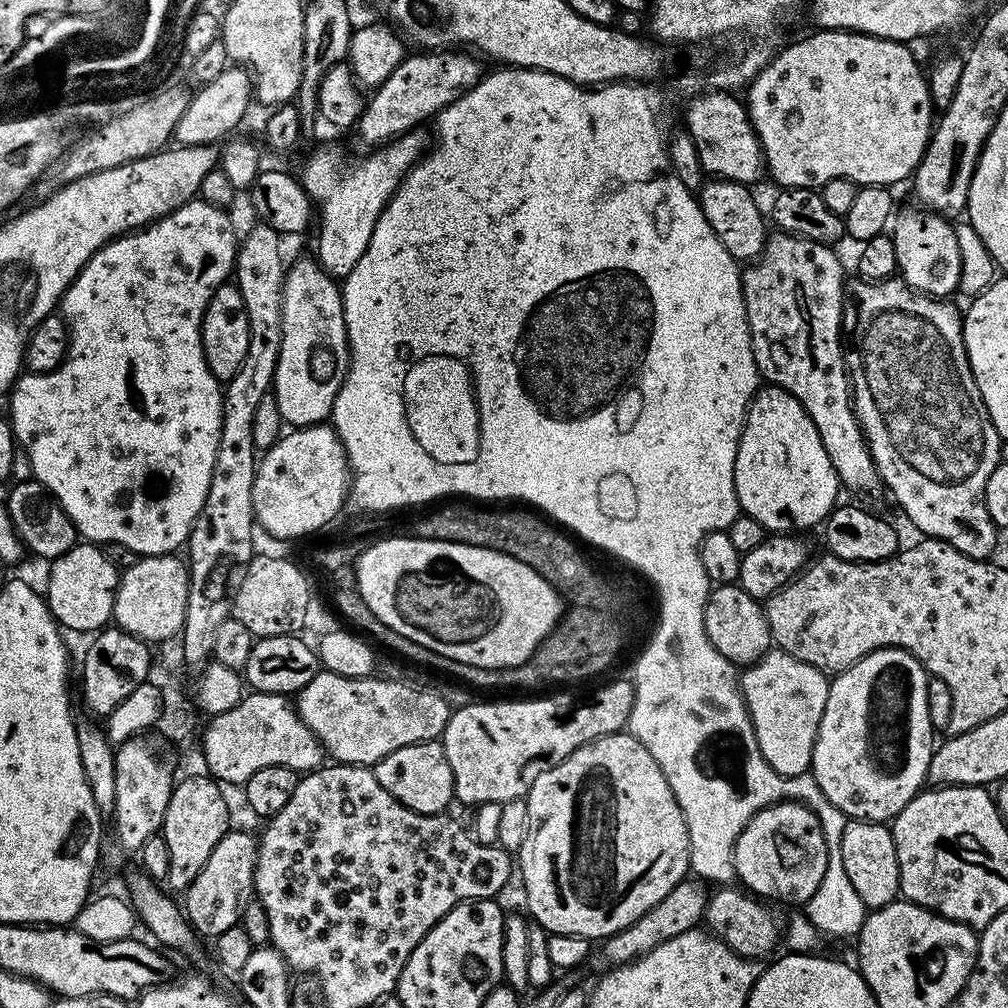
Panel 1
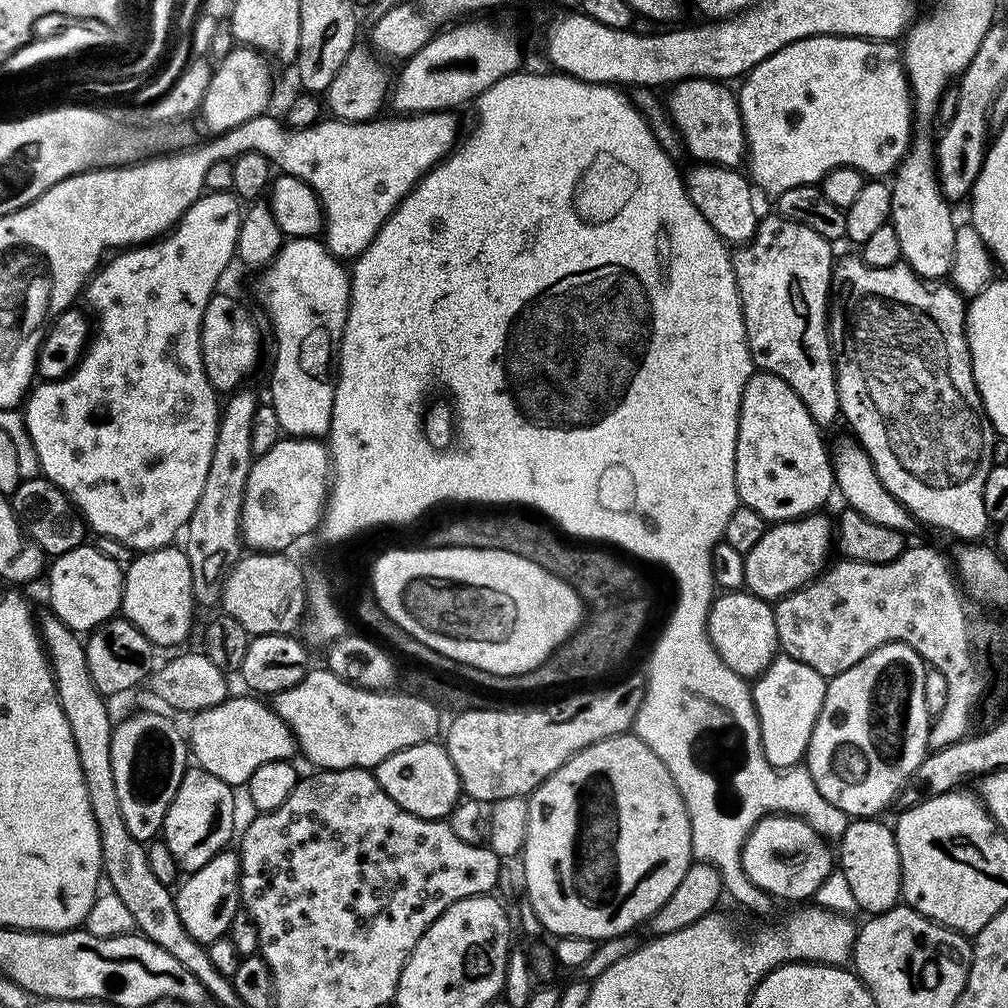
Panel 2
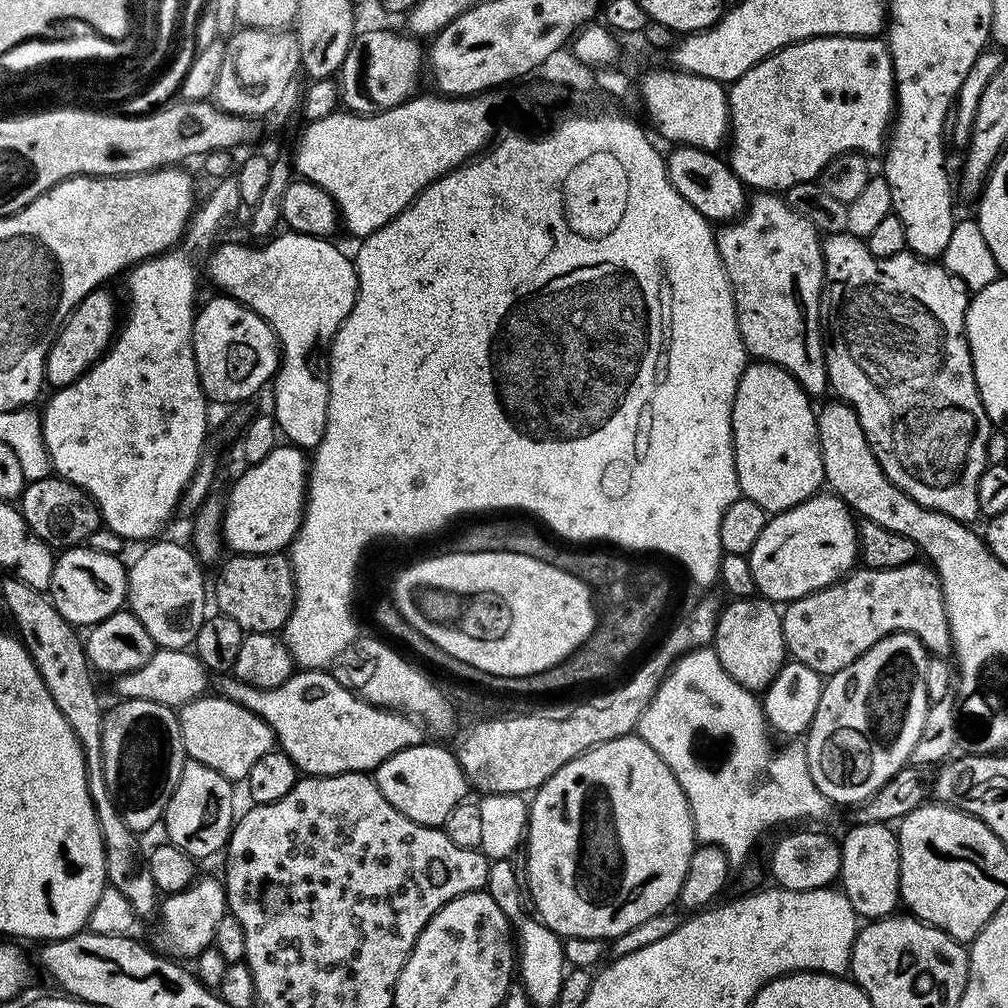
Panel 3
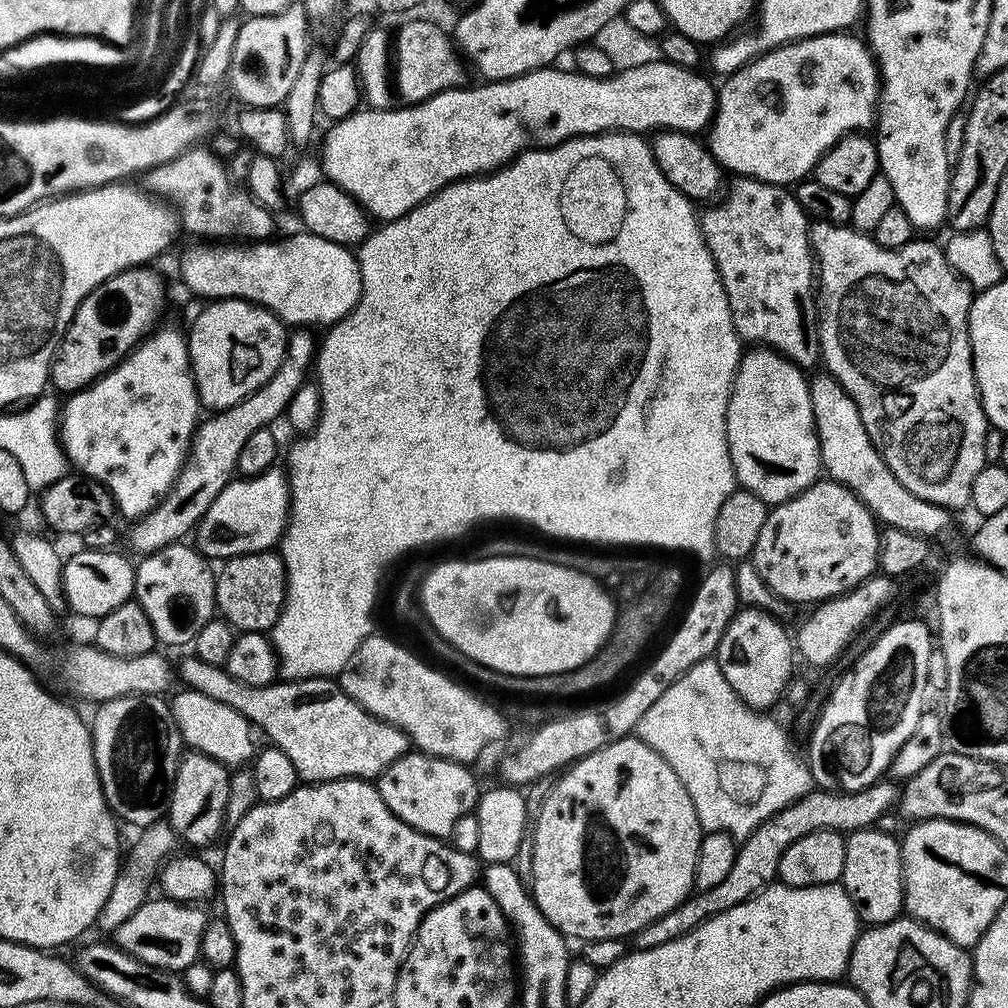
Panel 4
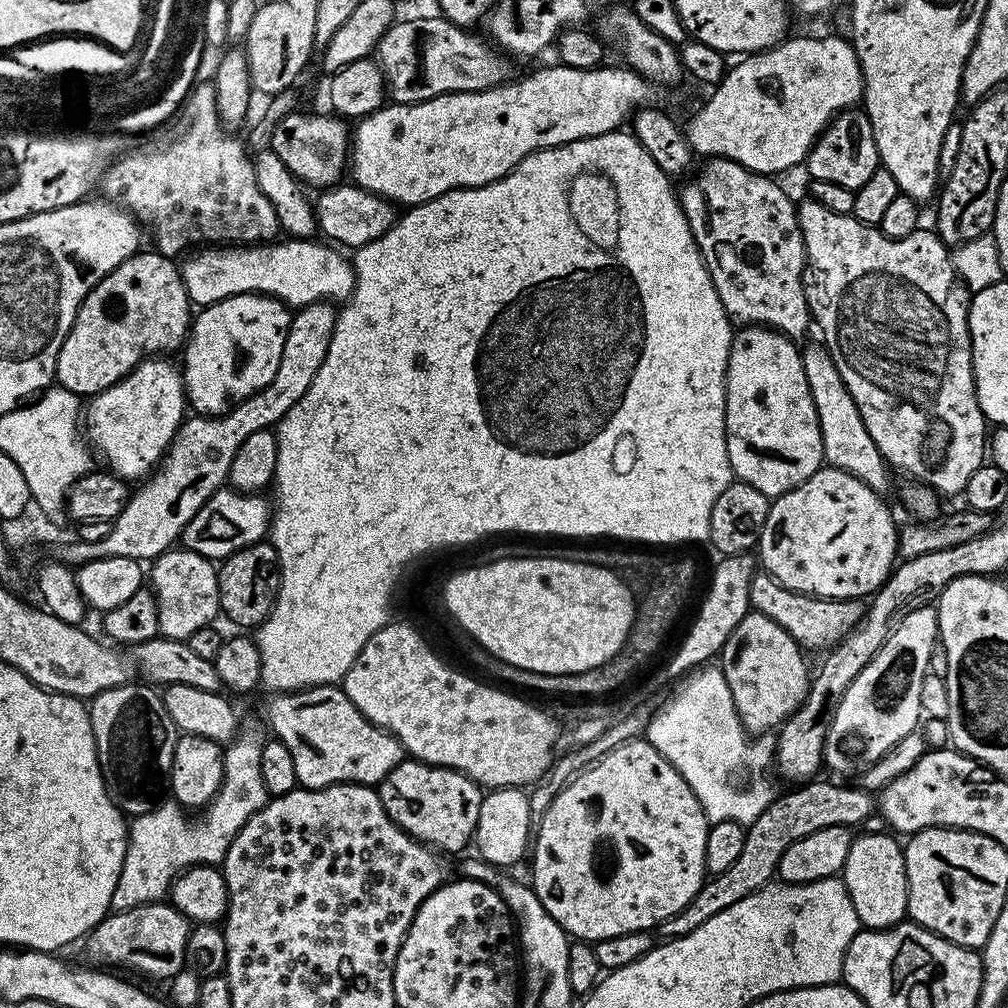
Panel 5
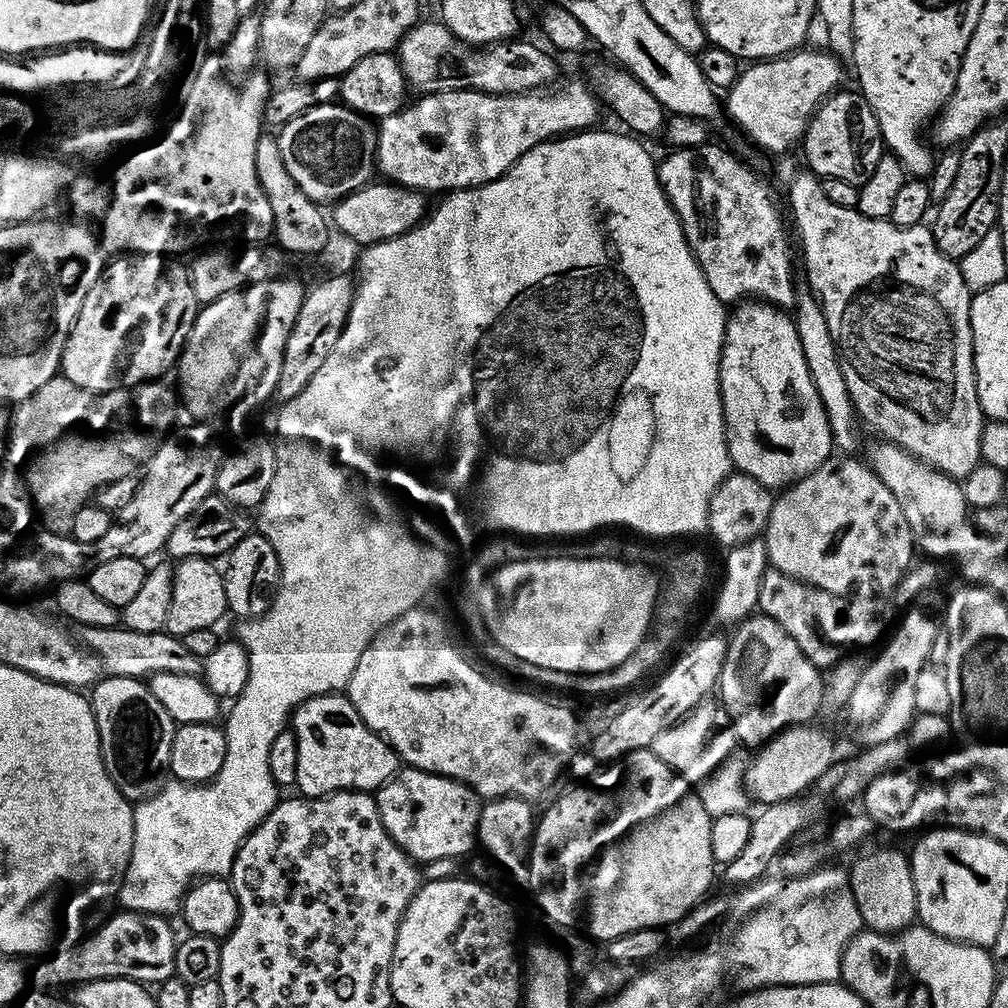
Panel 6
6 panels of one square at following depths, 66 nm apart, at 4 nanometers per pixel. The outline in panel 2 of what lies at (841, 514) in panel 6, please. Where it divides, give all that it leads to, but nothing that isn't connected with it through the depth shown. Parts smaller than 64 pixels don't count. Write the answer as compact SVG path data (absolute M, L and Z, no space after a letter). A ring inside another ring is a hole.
M824 514L800 516L796 520L782 520L773 523L765 527L758 546L754 546L754 550L747 552L744 557L744 588L753 596L769 602L781 600L791 592L797 592L802 585L815 580L829 563L828 551L833 551L833 548L834 524L831 519L827 520Z

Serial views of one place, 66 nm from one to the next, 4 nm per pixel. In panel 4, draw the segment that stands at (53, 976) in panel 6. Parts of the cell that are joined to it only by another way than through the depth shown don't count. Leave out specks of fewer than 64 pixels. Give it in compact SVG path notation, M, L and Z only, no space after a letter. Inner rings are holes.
M163 898L152 899L145 899L144 904L138 906L138 910L134 910L134 914L130 914L130 918L126 918L126 922L122 922L116 927L114 943L117 948L134 958L138 958L138 962L142 962L146 966L154 966L167 972L183 974L186 966L190 966L194 961L200 959L202 930L206 930L210 919L209 913L204 913L203 907L194 904L180 904L177 900Z

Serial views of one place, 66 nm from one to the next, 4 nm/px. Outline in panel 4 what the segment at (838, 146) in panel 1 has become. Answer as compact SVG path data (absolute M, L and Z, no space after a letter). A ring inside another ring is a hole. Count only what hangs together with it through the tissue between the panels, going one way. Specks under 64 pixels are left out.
M835 31L830 32L827 35L818 35L811 36L808 39L795 40L792 43L783 44L780 48L775 48L771 52L765 53L763 56L757 56L755 60L749 61L747 65L737 70L737 72L729 75L724 85L719 85L717 94L716 94L716 113L712 115L712 122L710 127L706 132L706 143L708 145L708 149L712 151L712 156L716 161L720 163L721 168L724 169L725 173L735 174L736 176L749 176L750 178L754 178L755 180L761 180L762 182L766 182L767 184L779 184L781 186L792 186L797 182L805 179L815 169L816 164L821 160L822 157L829 152L829 150L838 143L843 136L848 136L852 132L864 132L865 130L871 129L873 127L875 118L876 118L876 110L878 107L878 101L880 98L880 71L876 69L876 59L872 56L872 50L868 47L867 43L863 39L860 40L856 36L848 36L852 34L845 34L843 31Z

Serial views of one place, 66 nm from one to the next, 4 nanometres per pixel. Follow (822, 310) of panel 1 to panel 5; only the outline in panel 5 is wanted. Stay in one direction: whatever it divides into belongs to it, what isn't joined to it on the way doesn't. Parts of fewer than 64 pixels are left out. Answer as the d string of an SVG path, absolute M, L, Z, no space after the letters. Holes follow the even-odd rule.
M718 156L705 159L701 164L704 165L700 173L698 168L691 177L693 180L684 189L681 187L678 195L690 234L694 234L694 242L729 320L740 326L767 326L789 338L806 335L808 324L810 328L808 299L804 293L806 257L794 200L792 204L783 186L775 184L773 177L746 170L733 160Z

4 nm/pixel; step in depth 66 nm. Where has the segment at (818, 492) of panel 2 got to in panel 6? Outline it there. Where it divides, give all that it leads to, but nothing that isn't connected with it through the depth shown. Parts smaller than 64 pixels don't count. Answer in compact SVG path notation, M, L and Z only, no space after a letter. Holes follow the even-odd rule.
M741 302L731 309L720 355L720 397L732 468L758 478L762 486L783 490L833 455L832 431L806 370L796 321L776 305Z

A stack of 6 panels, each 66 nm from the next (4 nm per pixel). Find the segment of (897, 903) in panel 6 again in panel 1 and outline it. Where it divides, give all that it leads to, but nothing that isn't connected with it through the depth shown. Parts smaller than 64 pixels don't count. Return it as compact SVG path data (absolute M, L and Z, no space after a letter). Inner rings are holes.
M849 819L846 830L842 830L842 863L855 893L868 910L885 908L900 896L898 850L887 823Z

